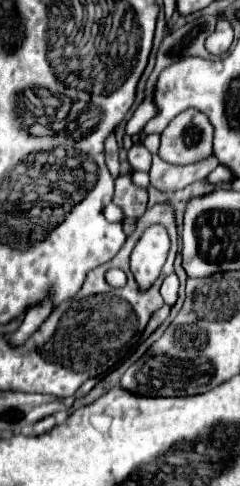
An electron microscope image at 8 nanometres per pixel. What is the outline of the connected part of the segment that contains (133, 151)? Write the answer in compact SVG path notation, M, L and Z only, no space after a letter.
M141 142L133 144L128 151L128 161L134 171L148 172L151 165L151 154Z

